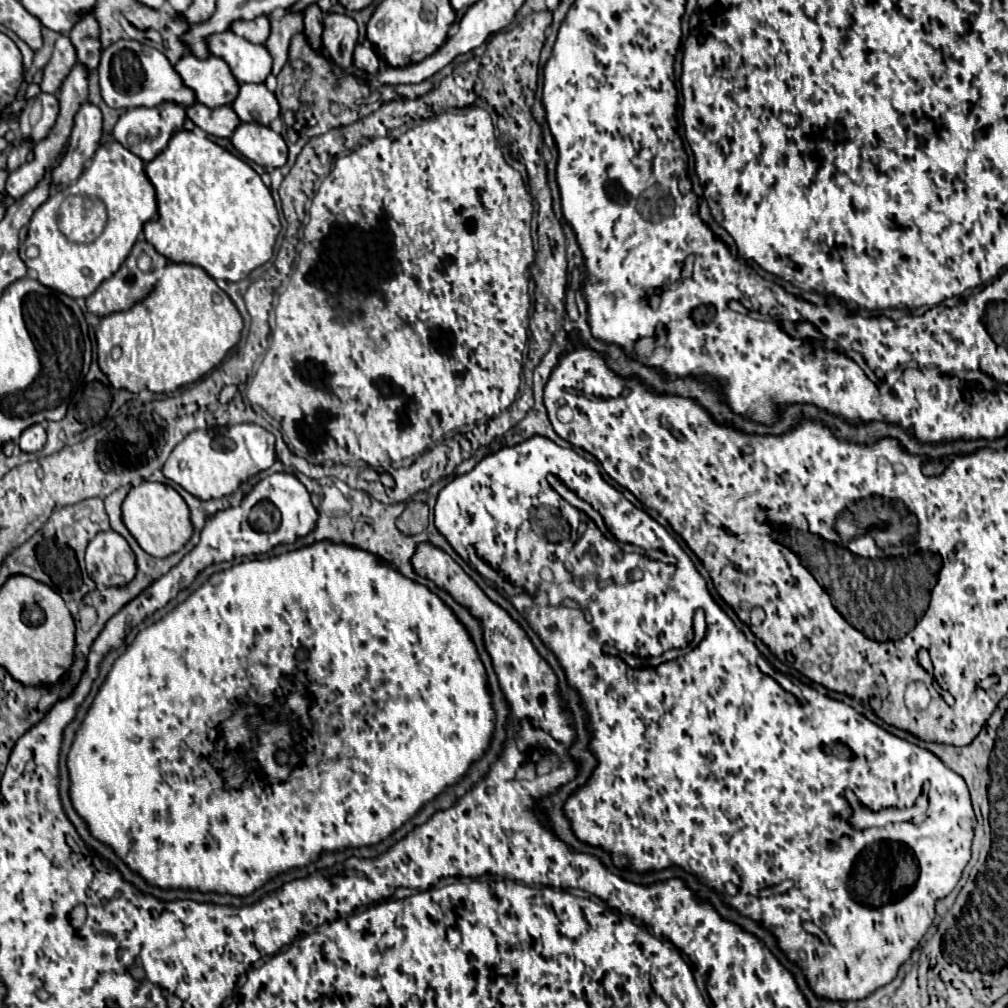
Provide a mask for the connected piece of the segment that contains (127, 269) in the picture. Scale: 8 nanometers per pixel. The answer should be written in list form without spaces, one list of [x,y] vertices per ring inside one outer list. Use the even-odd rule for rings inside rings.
[[[138,240],[138,242],[134,244],[130,256],[126,258],[126,262],[118,268],[118,272],[112,274],[108,280],[104,280],[104,282],[98,286],[98,290],[86,298],[86,308],[88,308],[88,312],[90,312],[90,314],[96,314],[98,318],[104,318],[104,316],[114,314],[114,312],[130,310],[134,304],[142,302],[142,300],[150,294],[150,290],[154,288],[154,282],[158,280],[158,274],[164,272],[166,264],[168,264],[168,260],[166,260],[162,254],[158,254],[146,240]],[[140,252],[146,252],[146,254],[152,258],[152,268],[150,268],[148,272],[142,272],[142,270],[136,266],[136,258],[138,258]]]

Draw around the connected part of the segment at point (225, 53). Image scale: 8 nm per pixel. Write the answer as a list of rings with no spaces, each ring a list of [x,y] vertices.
[[[226,30],[208,38],[210,52],[222,58],[238,82],[264,82],[272,72],[272,56],[262,44],[252,44],[246,38]]]

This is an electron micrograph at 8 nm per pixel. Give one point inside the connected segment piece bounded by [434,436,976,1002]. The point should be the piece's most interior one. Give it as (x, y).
(704, 758)

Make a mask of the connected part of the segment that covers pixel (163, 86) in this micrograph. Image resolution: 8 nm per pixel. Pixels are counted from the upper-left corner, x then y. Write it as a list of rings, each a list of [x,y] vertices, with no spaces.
[[[120,40],[108,46],[102,52],[102,60],[98,66],[102,98],[110,108],[138,108],[138,106],[158,106],[162,102],[174,102],[182,108],[194,106],[196,98],[192,98],[192,90],[180,82],[180,74],[172,70],[168,58],[152,48],[144,46],[136,40]]]

